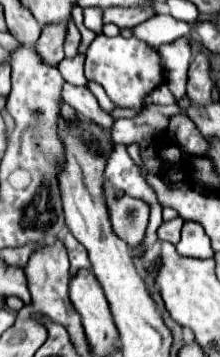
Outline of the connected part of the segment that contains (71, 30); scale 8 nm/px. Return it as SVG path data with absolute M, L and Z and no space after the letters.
M67 21L67 35L65 35L65 57L73 57L77 55L77 47L79 47L81 35L75 27L73 21Z

